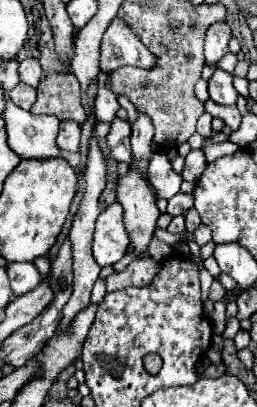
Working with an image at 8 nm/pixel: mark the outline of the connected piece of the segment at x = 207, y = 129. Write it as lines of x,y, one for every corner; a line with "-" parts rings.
203,112
201,114
201,118
199,118
199,122
197,122
197,132
203,136
203,138
209,138
211,134
213,134
213,128
211,128
211,114
207,114
207,112

